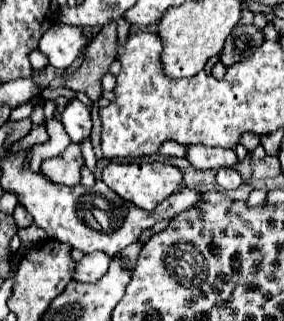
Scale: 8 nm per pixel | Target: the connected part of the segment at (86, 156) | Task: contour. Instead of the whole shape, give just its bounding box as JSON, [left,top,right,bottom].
[78,138,97,174]

